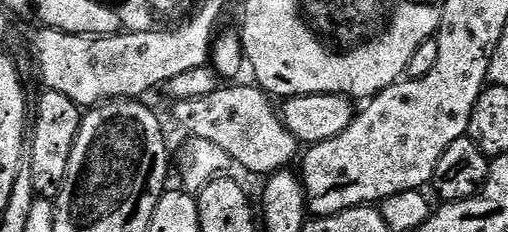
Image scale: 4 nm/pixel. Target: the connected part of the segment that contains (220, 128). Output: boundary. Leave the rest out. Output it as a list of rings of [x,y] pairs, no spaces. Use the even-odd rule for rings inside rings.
[[[221,85],[205,97],[176,102],[176,121],[188,131],[188,136],[201,141],[213,141],[213,145],[225,149],[236,168],[244,167],[262,177],[270,177],[275,172],[290,168],[290,163],[294,159],[296,162],[300,154],[301,144],[284,125],[283,116],[277,107],[271,104],[272,96],[258,85],[231,86],[235,85]]]

